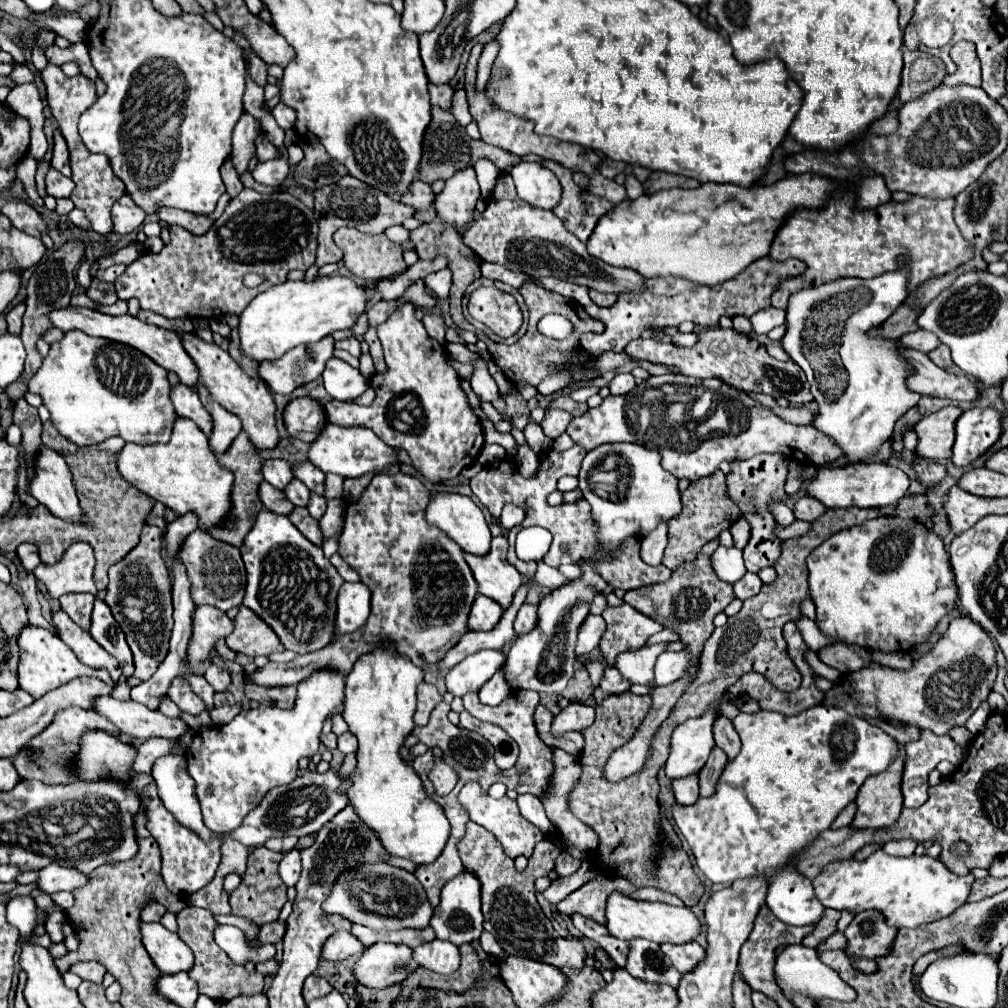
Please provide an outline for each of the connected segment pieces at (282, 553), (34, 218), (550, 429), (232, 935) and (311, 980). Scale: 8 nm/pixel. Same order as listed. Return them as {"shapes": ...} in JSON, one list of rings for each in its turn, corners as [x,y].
{"shapes":[[[[262,510],[254,522],[254,528],[246,536],[240,552],[248,574],[244,606],[254,610],[276,632],[276,636],[282,640],[282,646],[286,650],[292,650],[296,654],[308,654],[328,646],[334,638],[336,598],[338,598],[338,588],[342,586],[344,580],[342,576],[338,576],[332,562],[326,560],[322,548],[306,540],[298,532],[298,528],[290,522],[288,516],[276,516],[274,512]]],[[[8,202],[4,208],[2,208],[2,214],[10,218],[10,222],[24,230],[26,234],[32,234],[36,238],[42,238],[44,234],[48,234],[48,224],[46,220],[26,202]]],[[[550,408],[550,410],[546,410],[546,416],[542,420],[542,430],[544,430],[544,434],[548,438],[556,440],[560,434],[566,432],[566,428],[568,428],[568,424],[570,424],[572,418],[574,416],[570,412],[566,412],[566,410],[554,410],[554,408]]],[[[218,925],[214,928],[216,944],[236,962],[246,964],[248,960],[268,960],[274,958],[276,948],[272,944],[264,944],[260,948],[250,948],[240,928],[232,925]]],[[[308,976],[306,982],[304,982],[304,1000],[306,1004],[316,1000],[316,998],[324,998],[326,994],[332,992],[332,986],[328,984],[328,980],[320,978],[320,976]]]]}

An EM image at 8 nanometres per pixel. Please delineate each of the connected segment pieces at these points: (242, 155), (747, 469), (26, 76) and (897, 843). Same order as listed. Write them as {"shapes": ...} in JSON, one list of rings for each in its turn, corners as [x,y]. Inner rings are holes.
{"shapes":[[[[248,112],[242,114],[240,122],[234,128],[232,134],[232,164],[238,172],[238,176],[248,172],[248,162],[254,156],[254,140],[258,136],[260,122],[252,118]]],[[[758,454],[750,460],[734,462],[732,474],[728,474],[726,478],[730,498],[740,506],[740,510],[744,512],[744,518],[752,526],[752,538],[744,548],[744,564],[748,572],[760,572],[762,568],[772,566],[780,556],[780,540],[774,536],[776,522],[768,510],[768,500],[776,498],[784,502],[788,498],[784,492],[786,476],[788,476],[788,460],[782,454]]],[[[16,64],[16,68],[12,70],[10,78],[12,78],[12,80],[14,80],[16,84],[24,84],[24,82],[34,82],[34,72],[32,72],[32,70],[28,70],[26,66],[18,66],[18,64]]],[[[892,840],[884,844],[884,852],[892,854],[892,856],[912,856],[916,850],[916,842],[914,840]]]]}

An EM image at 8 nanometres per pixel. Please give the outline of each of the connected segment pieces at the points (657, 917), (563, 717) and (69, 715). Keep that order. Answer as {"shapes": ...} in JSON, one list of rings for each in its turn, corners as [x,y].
{"shapes":[[[[614,892],[608,898],[608,908],[606,908],[606,928],[610,930],[612,936],[620,938],[620,940],[632,940],[632,938],[646,938],[650,942],[656,944],[688,944],[694,942],[698,938],[698,934],[702,932],[702,920],[696,918],[696,914],[682,906],[682,908],[674,908],[668,904],[660,904],[660,902],[640,902],[640,900],[632,900],[628,896],[622,896],[618,892]]],[[[570,702],[560,714],[554,718],[554,734],[560,736],[568,730],[584,730],[594,722],[594,708],[580,704],[580,702]]],[[[82,708],[62,710],[44,732],[30,740],[28,750],[22,750],[18,756],[12,758],[18,776],[22,780],[42,780],[44,784],[70,784],[80,780],[74,764],[80,752],[80,738],[86,734],[86,730],[102,730],[110,736],[120,736],[118,728],[114,728],[114,724],[110,724],[110,720],[106,720],[104,716],[96,716],[96,712]]]]}

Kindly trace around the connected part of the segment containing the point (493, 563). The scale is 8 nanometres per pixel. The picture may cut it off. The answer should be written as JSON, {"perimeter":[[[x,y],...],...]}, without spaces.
{"perimeter":[[[504,536],[492,538],[492,550],[486,556],[474,556],[474,554],[464,554],[466,564],[470,566],[476,582],[478,582],[478,592],[496,600],[504,610],[510,606],[514,594],[518,592],[518,588],[524,584],[522,574],[508,562],[508,540]]]}

